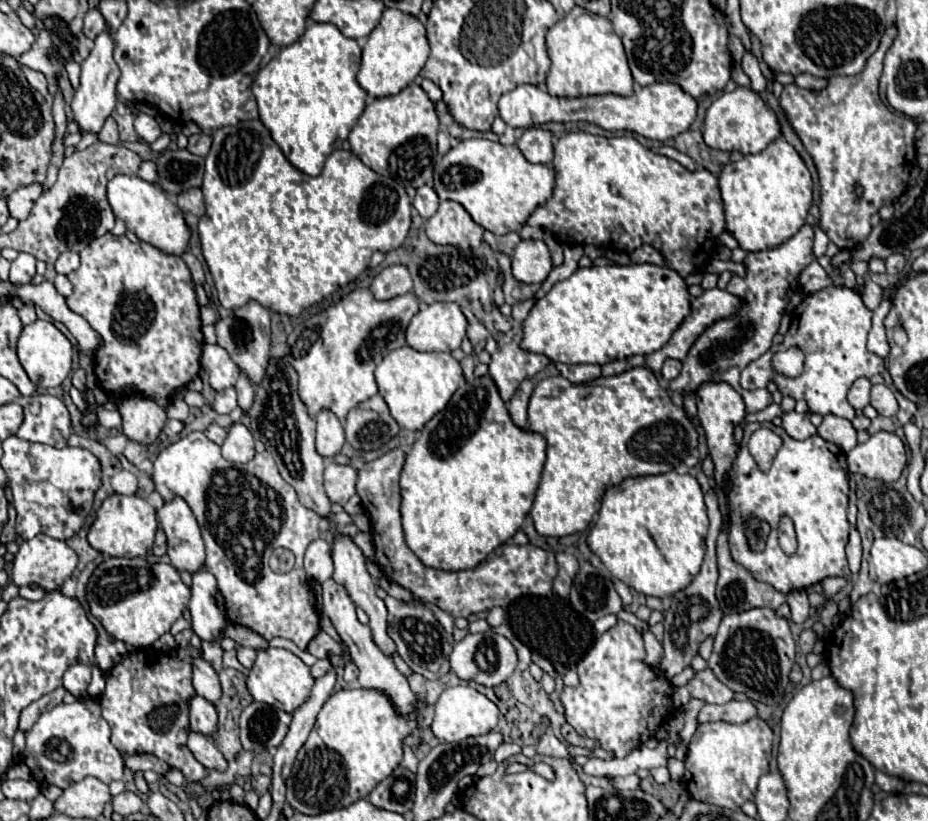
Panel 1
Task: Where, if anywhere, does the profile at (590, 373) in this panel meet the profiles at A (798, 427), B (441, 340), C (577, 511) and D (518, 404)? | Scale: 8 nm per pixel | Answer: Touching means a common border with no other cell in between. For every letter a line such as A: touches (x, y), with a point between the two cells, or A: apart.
A: apart
B: apart
C: touches (581, 382)
D: apart

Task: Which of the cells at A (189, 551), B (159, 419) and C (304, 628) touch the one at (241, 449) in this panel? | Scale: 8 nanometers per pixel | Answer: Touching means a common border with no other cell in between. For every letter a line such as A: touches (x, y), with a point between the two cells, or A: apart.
A: apart
B: apart
C: touches (232, 461)

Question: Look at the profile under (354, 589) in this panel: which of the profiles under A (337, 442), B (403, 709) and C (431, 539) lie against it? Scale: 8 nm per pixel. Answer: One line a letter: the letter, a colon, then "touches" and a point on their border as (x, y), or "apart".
A: apart
B: touches (376, 644)
C: apart

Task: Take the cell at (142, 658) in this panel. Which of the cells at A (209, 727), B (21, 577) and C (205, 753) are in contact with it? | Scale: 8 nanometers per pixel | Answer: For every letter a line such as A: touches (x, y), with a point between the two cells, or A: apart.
A: touches (188, 710)
B: apart
C: touches (193, 754)

